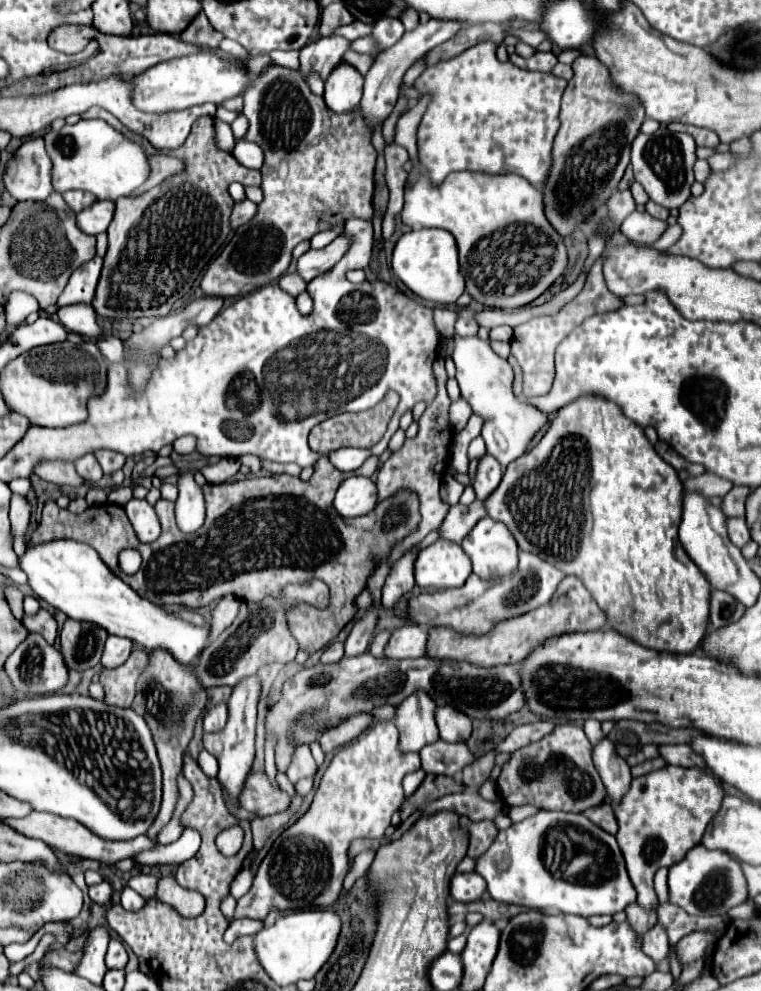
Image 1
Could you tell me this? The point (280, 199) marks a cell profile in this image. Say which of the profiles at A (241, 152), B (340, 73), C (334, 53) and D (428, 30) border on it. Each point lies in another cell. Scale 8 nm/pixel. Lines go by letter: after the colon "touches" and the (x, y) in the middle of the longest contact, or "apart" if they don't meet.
A: touches (260, 149)
B: touches (333, 111)
C: touches (301, 74)
D: touches (364, 121)

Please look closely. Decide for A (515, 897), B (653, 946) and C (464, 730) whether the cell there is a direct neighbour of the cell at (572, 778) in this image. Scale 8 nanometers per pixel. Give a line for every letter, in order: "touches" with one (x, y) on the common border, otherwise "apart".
A: touches (560, 810)
B: apart
C: apart

